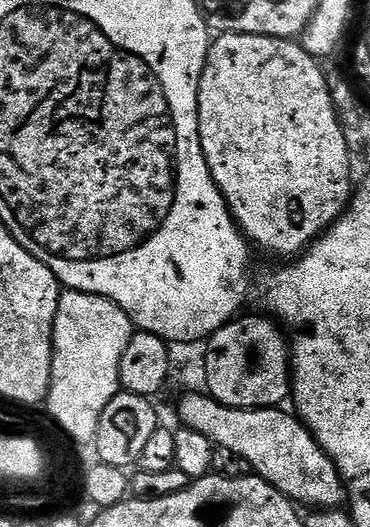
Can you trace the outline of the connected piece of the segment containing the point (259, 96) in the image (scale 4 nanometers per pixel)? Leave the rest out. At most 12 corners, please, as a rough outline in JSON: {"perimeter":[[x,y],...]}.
{"perimeter":[[211,39],[200,143],[240,233],[288,260],[354,193],[321,63]]}

